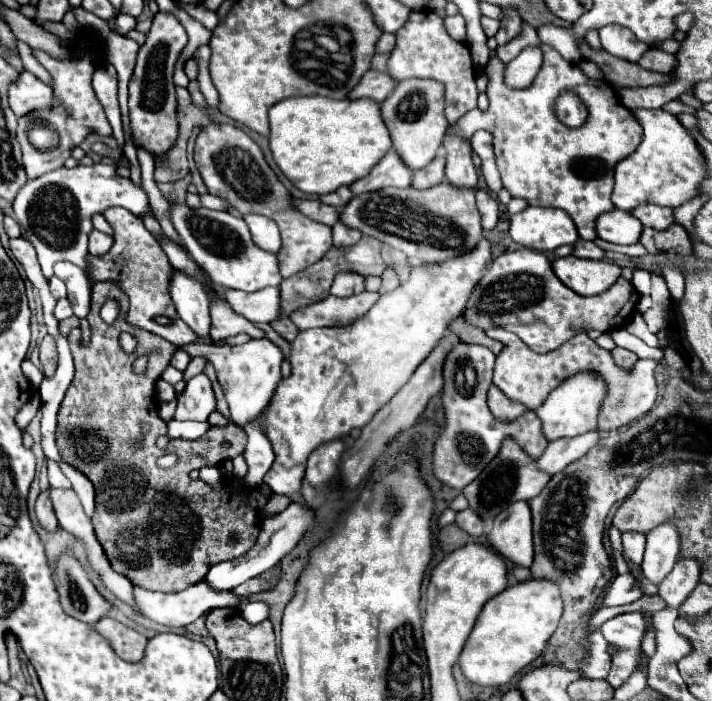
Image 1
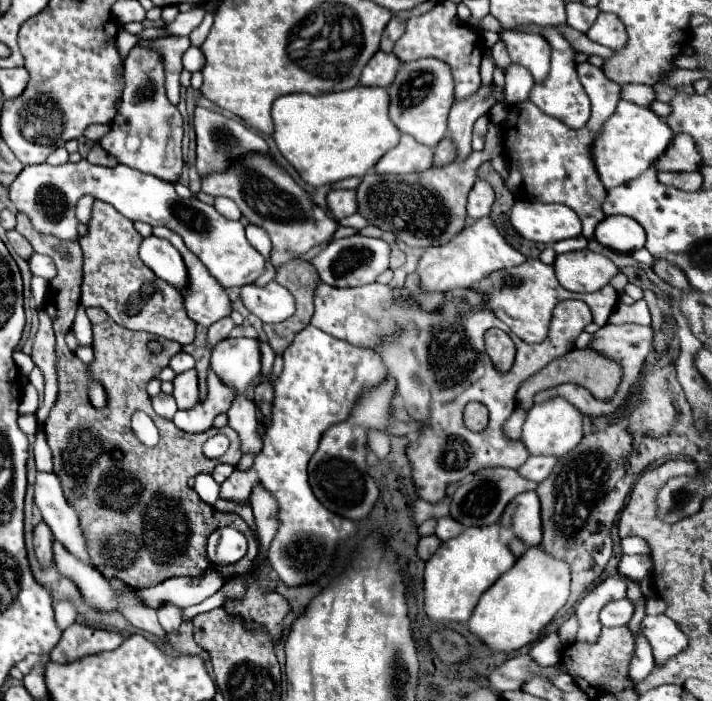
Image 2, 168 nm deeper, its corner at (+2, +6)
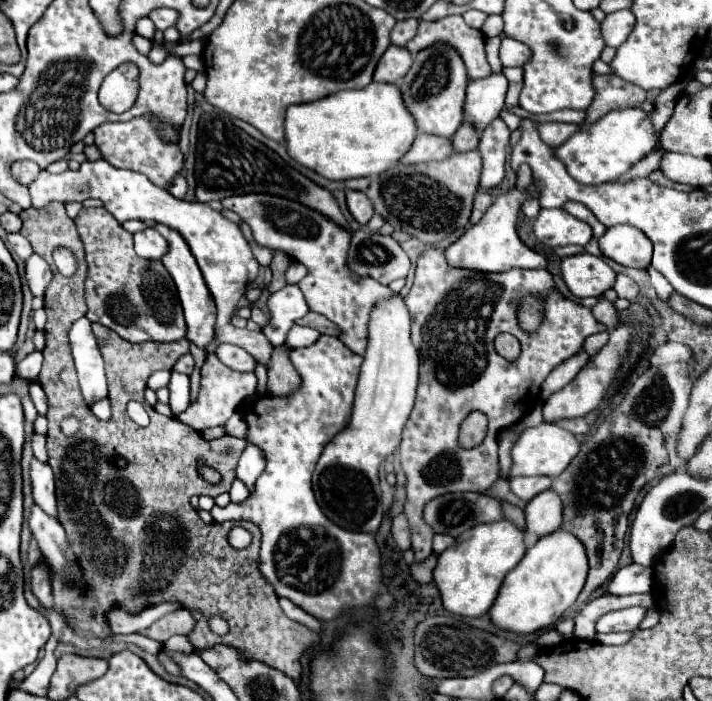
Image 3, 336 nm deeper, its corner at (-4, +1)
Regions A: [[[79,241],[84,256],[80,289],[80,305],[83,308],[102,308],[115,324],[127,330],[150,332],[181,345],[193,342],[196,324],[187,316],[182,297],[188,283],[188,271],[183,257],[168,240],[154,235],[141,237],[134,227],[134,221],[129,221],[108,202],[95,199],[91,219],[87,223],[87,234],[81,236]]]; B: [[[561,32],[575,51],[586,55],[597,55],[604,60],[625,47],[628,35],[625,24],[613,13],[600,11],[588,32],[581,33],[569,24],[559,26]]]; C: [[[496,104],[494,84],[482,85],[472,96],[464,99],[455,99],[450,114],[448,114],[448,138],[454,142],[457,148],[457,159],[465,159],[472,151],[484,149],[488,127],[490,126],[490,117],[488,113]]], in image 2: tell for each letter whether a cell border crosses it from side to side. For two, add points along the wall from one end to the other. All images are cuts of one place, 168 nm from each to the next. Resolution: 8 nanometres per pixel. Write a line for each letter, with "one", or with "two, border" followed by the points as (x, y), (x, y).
A: two, border (142, 237), (138, 248), (140, 259), (156, 275), (170, 283), (181, 293)
B: two, border (585, 35), (600, 43), (614, 51)
C: two, border (487, 115), (482, 114), (474, 122), (471, 133), (472, 150)

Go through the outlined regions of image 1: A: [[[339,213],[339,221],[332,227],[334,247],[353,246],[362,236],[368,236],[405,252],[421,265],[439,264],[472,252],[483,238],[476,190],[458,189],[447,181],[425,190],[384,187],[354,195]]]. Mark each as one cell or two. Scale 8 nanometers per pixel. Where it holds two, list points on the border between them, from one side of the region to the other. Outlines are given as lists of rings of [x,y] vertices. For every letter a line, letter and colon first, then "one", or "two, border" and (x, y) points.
A: two, border (339, 221), (356, 229), (362, 235)

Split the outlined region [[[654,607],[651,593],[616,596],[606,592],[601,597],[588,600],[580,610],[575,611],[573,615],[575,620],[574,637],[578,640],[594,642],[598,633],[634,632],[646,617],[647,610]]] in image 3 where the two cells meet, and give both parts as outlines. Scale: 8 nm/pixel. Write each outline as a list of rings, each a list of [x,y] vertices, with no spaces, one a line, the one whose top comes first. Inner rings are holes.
[[[606,592],[601,597],[588,600],[580,610],[575,611],[573,618],[574,637],[583,641],[595,641],[598,634],[596,624],[598,619],[604,613],[610,613],[611,610],[623,609],[631,606],[646,606],[647,609],[654,608],[654,599],[651,593],[632,594],[616,596]]]
[[[631,606],[623,609],[611,610],[610,613],[604,613],[596,624],[596,630],[599,634],[610,632],[634,632],[639,624],[646,617],[646,606]]]

